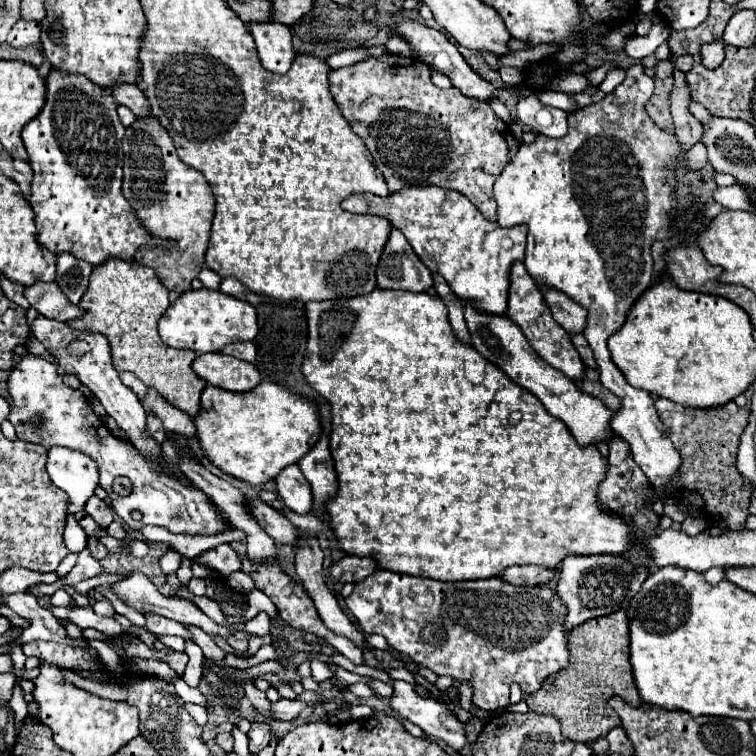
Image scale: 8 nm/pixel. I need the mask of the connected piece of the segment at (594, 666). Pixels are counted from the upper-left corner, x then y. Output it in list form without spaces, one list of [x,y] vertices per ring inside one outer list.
[[[621,609],[621,611],[615,611],[613,615],[589,619],[589,623],[581,623],[581,627],[571,629],[569,631],[569,651],[571,651],[569,665],[565,669],[549,675],[543,681],[539,691],[525,697],[525,703],[535,713],[547,713],[547,715],[557,717],[561,723],[563,735],[569,737],[571,741],[589,743],[589,741],[595,741],[599,737],[605,737],[613,727],[619,725],[617,713],[607,705],[607,701],[613,695],[619,695],[621,699],[625,699],[633,707],[638,707],[642,703],[639,691],[635,687],[633,667],[629,663],[629,617],[627,617],[627,613]]]

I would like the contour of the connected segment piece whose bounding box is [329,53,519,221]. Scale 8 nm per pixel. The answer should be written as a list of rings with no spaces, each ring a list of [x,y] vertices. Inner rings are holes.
[[[393,53],[329,71],[329,85],[349,127],[373,155],[389,191],[411,185],[455,189],[467,195],[485,219],[495,221],[493,183],[517,153],[519,141],[485,101],[471,99],[455,87],[435,87],[429,65]]]

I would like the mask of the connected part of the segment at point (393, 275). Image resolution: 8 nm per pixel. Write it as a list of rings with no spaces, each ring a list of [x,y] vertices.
[[[391,229],[377,265],[377,285],[381,289],[427,291],[433,285],[431,271],[417,259],[401,231]]]

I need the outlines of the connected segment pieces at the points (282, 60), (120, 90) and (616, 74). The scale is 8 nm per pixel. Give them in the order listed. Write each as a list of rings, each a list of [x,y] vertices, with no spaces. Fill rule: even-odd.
[[[273,21],[249,23],[249,31],[255,37],[255,45],[263,67],[273,73],[285,73],[295,57],[289,27]]]
[[[113,85],[111,95],[119,105],[127,105],[137,117],[147,117],[151,113],[143,91],[135,85]]]
[[[611,69],[605,77],[605,81],[599,85],[599,89],[603,93],[611,93],[623,79],[625,79],[625,69]]]

